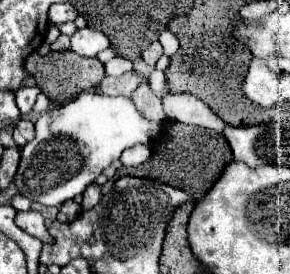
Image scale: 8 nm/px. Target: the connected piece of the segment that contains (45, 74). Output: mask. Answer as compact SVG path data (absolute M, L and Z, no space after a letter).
M72 50L50 52L46 56L40 56L38 52L32 52L28 56L28 60L24 62L24 68L28 70L28 74L34 76L36 86L56 104L66 104L74 96L78 96L80 92L96 88L104 78L104 66L98 58L86 58L86 56L80 56Z

